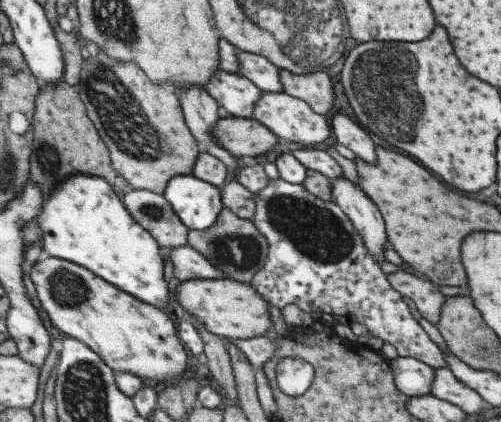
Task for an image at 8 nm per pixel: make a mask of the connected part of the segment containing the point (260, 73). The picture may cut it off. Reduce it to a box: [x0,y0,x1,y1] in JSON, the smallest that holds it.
[236,50,282,92]

